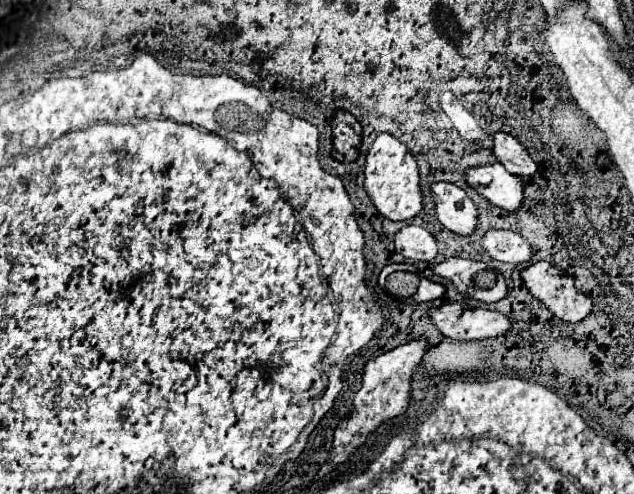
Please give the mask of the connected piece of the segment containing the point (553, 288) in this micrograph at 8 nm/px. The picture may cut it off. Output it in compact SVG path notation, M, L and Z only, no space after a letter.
M550 262L530 264L522 270L522 282L560 320L578 322L592 312L592 298L574 286L574 276Z

